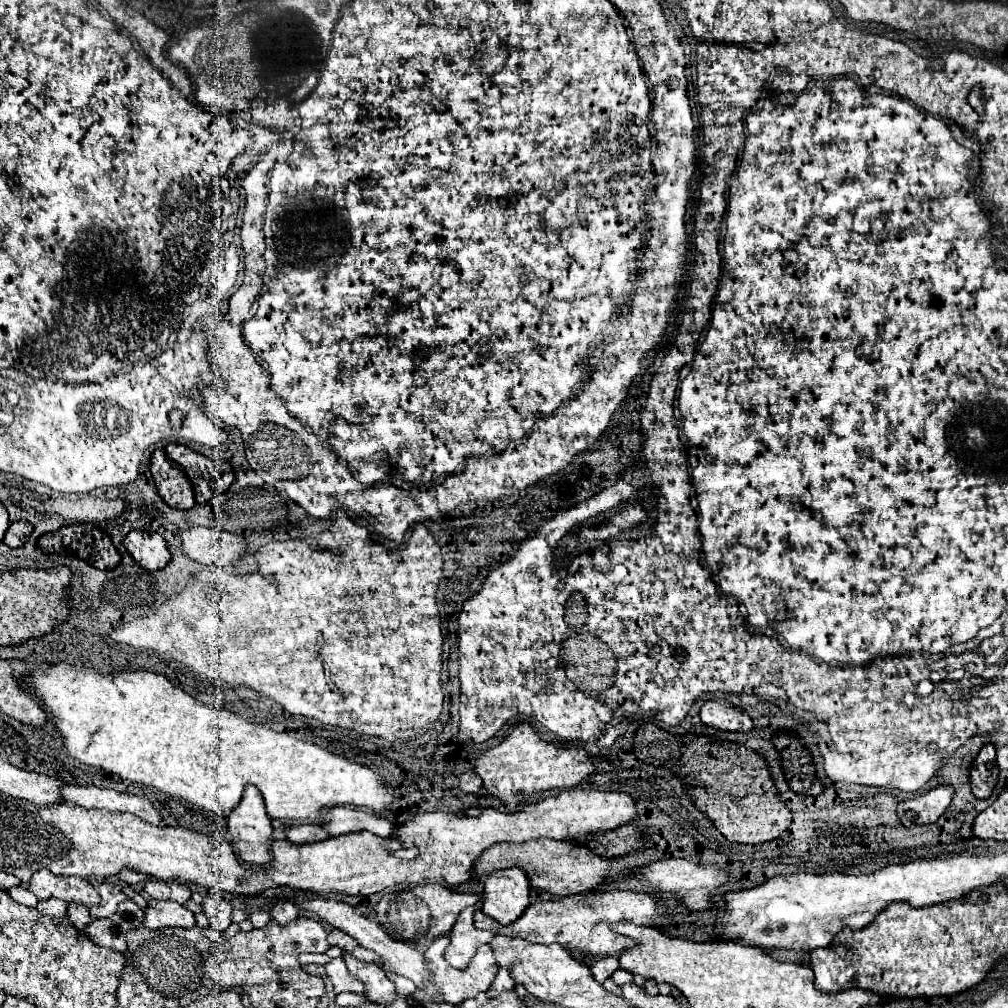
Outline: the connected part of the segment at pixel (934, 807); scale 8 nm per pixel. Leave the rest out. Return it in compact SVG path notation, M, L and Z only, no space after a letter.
M939 785L925 795L901 801L897 805L897 817L905 827L931 825L945 813L945 809L951 803L951 797L953 797L953 787Z

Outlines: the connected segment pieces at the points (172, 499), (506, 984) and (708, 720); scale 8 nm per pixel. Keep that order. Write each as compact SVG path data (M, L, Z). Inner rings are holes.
M161 449L153 453L149 471L153 475L153 481L161 499L169 507L191 509L195 505L193 489L187 475L183 475L183 471L177 465L173 465L173 461L169 461Z
M501 967L499 971L497 971L497 977L495 977L495 981L493 981L493 985L491 985L491 991L487 993L487 995L499 995L499 993L503 993L503 991L511 991L511 989L515 989L515 981L511 979L511 975L509 975L509 971L505 971L505 967Z
M707 701L701 707L701 721L711 729L731 733L749 733L753 729L753 721L747 713L737 707L729 707L725 701Z

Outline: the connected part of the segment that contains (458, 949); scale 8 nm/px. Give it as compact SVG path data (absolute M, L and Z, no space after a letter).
M483 899L473 905L473 907L467 907L465 911L461 911L461 915L457 917L453 929L449 931L449 945L445 949L445 959L457 967L457 969L465 969L473 955L477 953L477 949L485 943L491 941L493 937L493 931L481 931L473 925L473 913L483 905Z

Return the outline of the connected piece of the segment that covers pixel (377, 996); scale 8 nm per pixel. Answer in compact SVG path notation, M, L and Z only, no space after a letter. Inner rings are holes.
M343 953L343 959L351 971L351 975L355 975L357 979L361 979L367 987L367 999L371 1003L377 1005L389 1005L397 999L395 987L393 983L385 977L383 969L377 963L365 963L365 961L357 961L353 955Z

